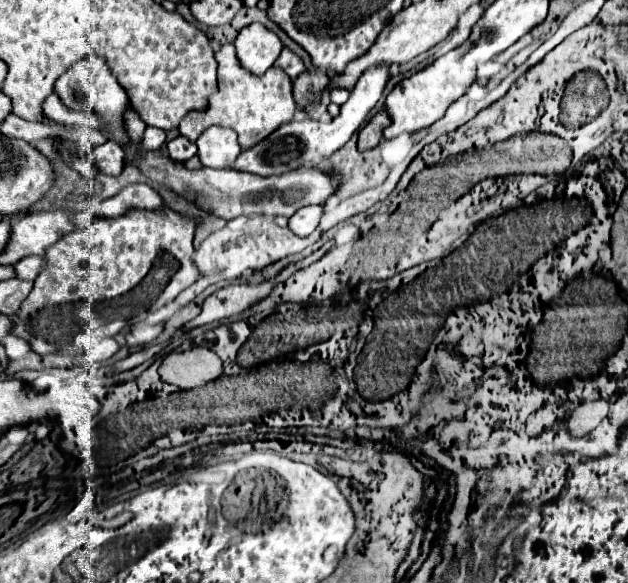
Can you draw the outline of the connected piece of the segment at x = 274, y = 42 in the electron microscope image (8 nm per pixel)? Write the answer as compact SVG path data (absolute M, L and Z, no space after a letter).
M250 24L242 28L234 40L234 46L242 68L258 76L274 64L282 50L280 38L262 24Z

